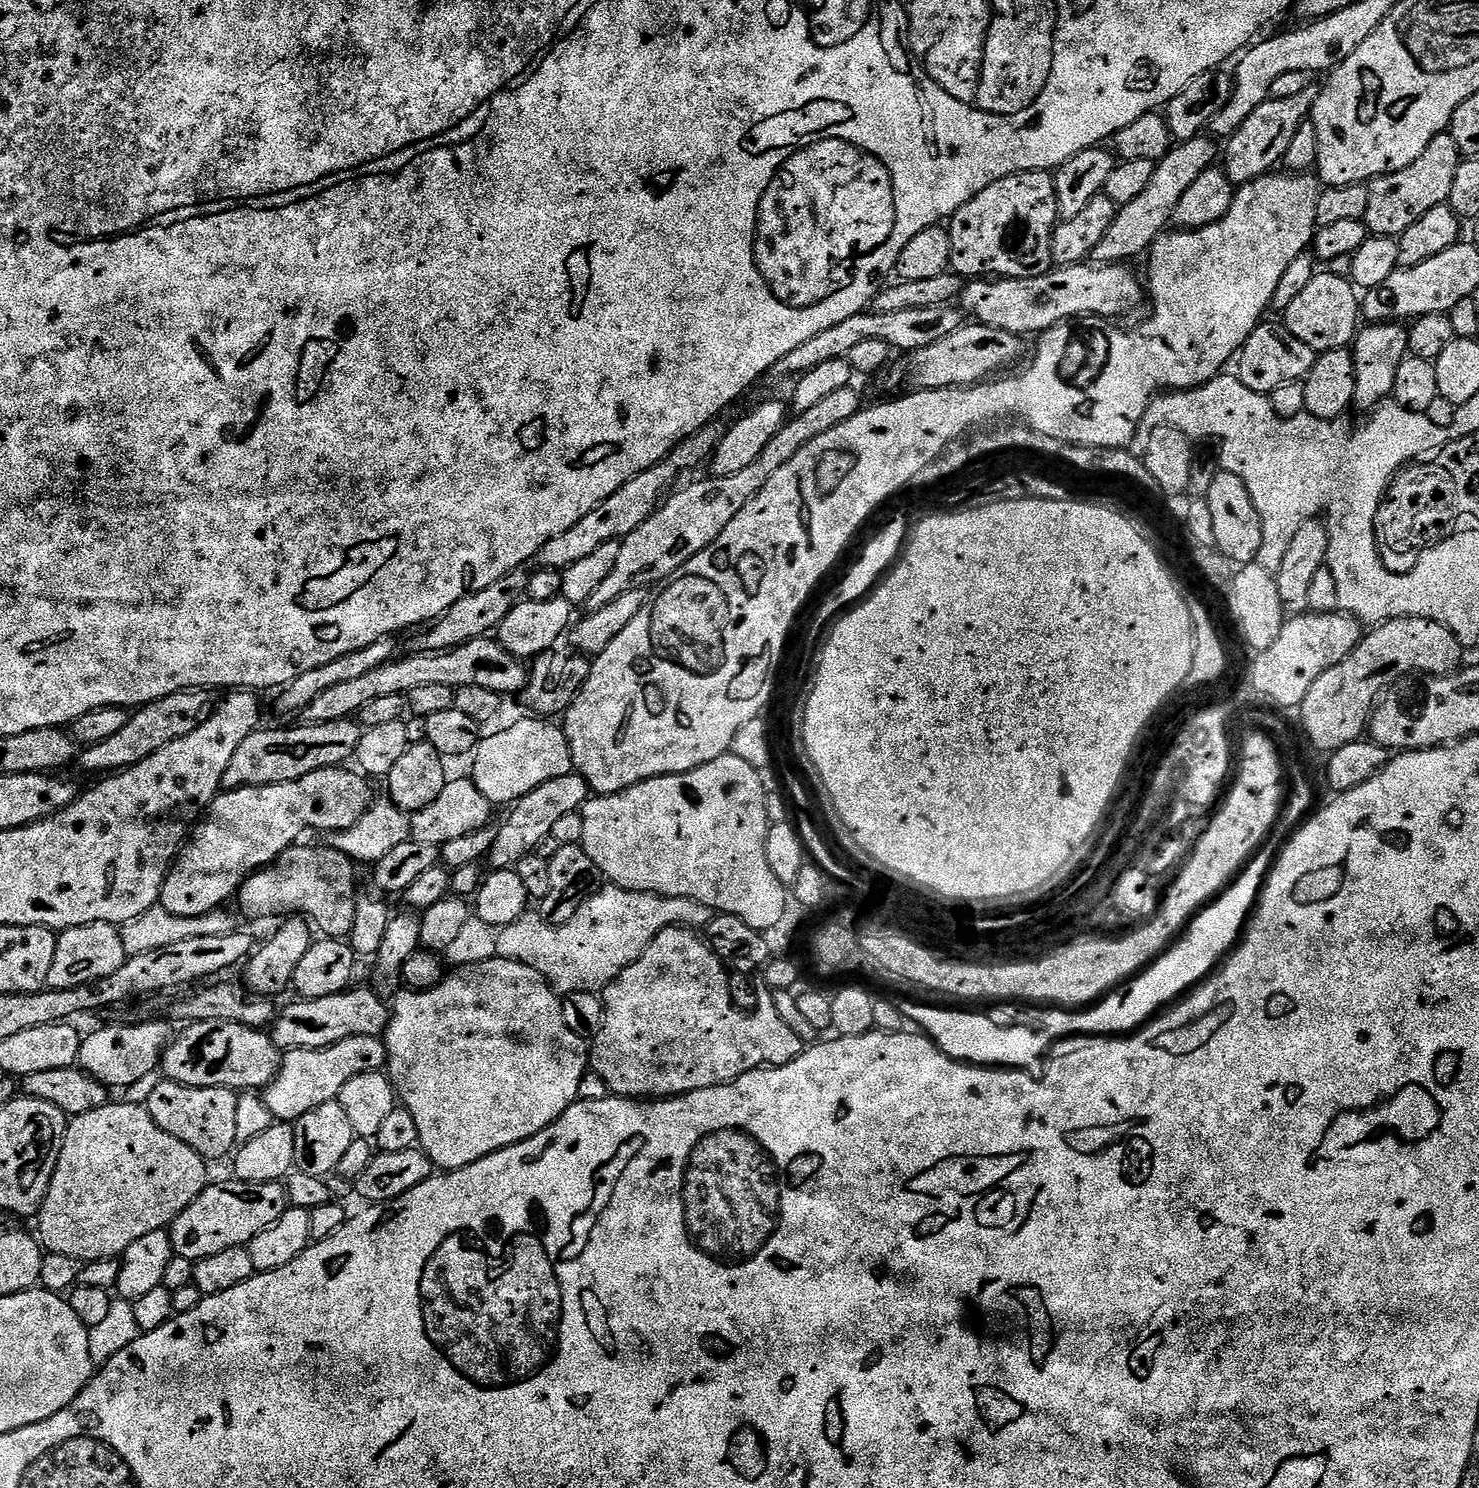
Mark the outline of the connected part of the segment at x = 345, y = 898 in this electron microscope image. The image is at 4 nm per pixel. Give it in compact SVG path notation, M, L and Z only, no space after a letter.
M329 846L285 849L271 864L253 872L238 891L240 908L252 916L280 916L283 912L306 912L324 927L328 938L351 937L356 909L356 872L347 854Z

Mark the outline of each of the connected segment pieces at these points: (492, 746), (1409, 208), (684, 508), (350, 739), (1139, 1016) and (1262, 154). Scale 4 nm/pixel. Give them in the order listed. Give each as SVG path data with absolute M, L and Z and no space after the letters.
M548 718L532 719L536 720L516 720L509 728L504 728L501 732L494 733L493 736L485 735L474 753L476 761L472 764L470 779L478 786L478 790L482 790L482 794L486 794L486 798L494 806L500 806L500 804L515 805L516 801L522 799L526 794L530 794L530 790L542 786L542 782L562 778L574 771L572 750L563 727Z
M1441 134L1433 138L1430 146L1426 146L1426 150L1422 150L1421 156L1414 158L1410 166L1367 181L1370 199L1363 221L1369 233L1373 236L1399 238L1406 230L1410 230L1410 226L1414 226L1414 222L1418 222L1418 218L1424 217L1429 210L1434 210L1434 206L1446 204L1461 159L1462 154L1452 135Z
M849 386L834 390L834 394L821 398L817 404L810 406L810 410L795 413L784 423L782 430L778 430L778 434L770 438L770 443L762 449L762 454L758 454L758 458L754 458L750 466L738 470L738 474L709 475L708 480L688 484L681 492L673 491L657 507L651 518L642 522L638 530L620 540L618 562L614 562L614 570L610 570L609 576L602 581L602 586L598 586L594 594L590 594L587 607L601 608L606 606L606 602L618 598L618 594L626 594L635 588L647 589L648 584L659 585L665 578L671 577L674 570L694 558L694 554L710 546L710 542L714 542L714 538L718 538L718 534L722 534L722 530L726 530L726 526L734 522L737 514L761 492L766 482L770 482L770 478L774 478L774 474L778 474L778 470L782 470L782 466L790 462L799 448L818 434L846 422L861 411L860 396L854 389L855 387Z
M355 719L335 720L325 724L301 723L301 728L268 728L251 732L234 750L234 758L230 758L230 764L226 766L223 779L223 787L230 788L260 788L263 784L281 784L305 776L307 772L313 772L319 768L335 768L351 761L356 754L356 747L360 741L361 725Z
M1275 838L1265 840L1243 871L1195 917L1196 928L1189 927L1183 933L1184 941L1176 949L1173 947L1165 951L1151 965L1150 970L1141 971L1123 989L1124 993L1120 993L1120 990L1113 991L1105 995L1095 1006L1088 1006L1083 1010L1065 1010L1060 1006L1025 1006L1020 1002L1000 1002L993 1007L996 1009L991 1009L992 1021L1004 1027L1012 1025L1034 1028L1052 1037L1058 1034L1066 1034L1071 1038L1081 1034L1106 1036L1135 1033L1141 1026L1149 1023L1161 1009L1171 1005L1177 998L1183 997L1193 986L1199 985L1221 963L1222 957L1233 947L1238 933L1245 927L1250 909L1257 903L1264 881L1281 847L1281 841L1278 842Z
M1309 86L1302 94L1293 94L1290 98L1263 100L1254 114L1250 114L1250 118L1238 126L1236 133L1227 137L1228 149L1222 152L1222 168L1228 173L1233 185L1248 184L1260 176L1269 175L1275 169L1272 167L1283 161L1286 146L1290 146L1290 138L1294 138L1294 130L1298 130L1305 118L1311 117L1316 94L1317 89Z

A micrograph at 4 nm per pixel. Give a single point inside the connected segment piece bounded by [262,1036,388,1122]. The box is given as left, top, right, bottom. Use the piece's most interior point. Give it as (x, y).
(307, 1077)

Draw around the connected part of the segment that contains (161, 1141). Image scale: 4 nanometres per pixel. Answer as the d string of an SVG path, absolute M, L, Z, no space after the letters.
M109 1102L103 1104L98 1110L90 1110L81 1116L71 1117L64 1130L64 1140L60 1144L60 1154L56 1157L56 1169L52 1175L48 1193L38 1213L38 1221L40 1220L38 1239L47 1251L54 1254L70 1254L81 1262L110 1258L111 1256L119 1258L124 1255L126 1246L130 1246L130 1242L138 1242L138 1238L150 1234L150 1230L167 1229L180 1212L186 1210L191 1203L199 1198L200 1192L210 1184L207 1167L209 1168L209 1165L204 1157L199 1156L194 1150L190 1150L190 1146L186 1146L186 1142L178 1142L178 1138L166 1134L166 1130L158 1127L154 1118L150 1118L147 1107L123 1102L117 1102L117 1104Z

